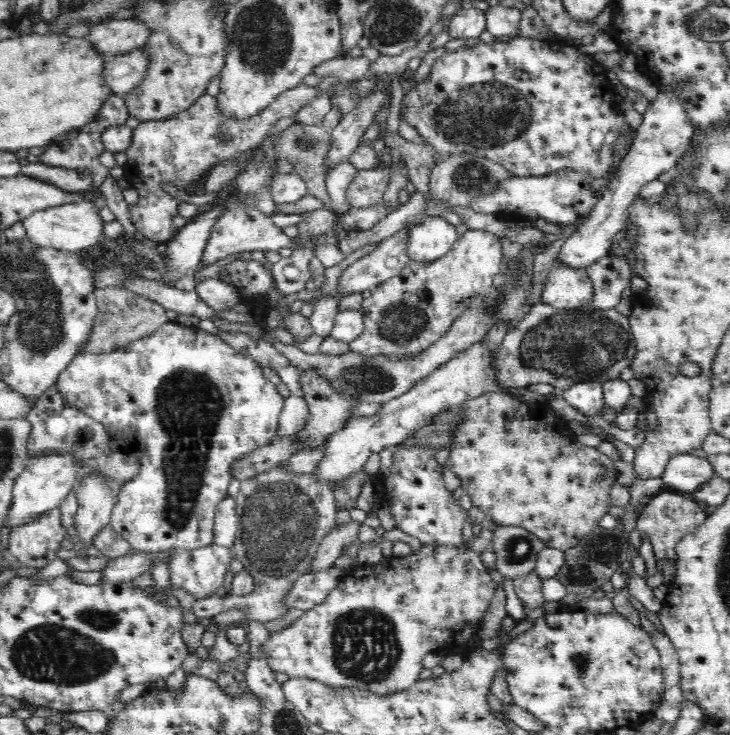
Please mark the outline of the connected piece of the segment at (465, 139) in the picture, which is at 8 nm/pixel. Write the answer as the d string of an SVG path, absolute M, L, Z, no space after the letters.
M511 37L508 42L493 41L484 43L480 41L471 47L465 46L456 51L450 51L438 58L434 63L430 76L412 85L411 89L404 95L402 103L407 106L405 122L418 131L419 136L425 138L433 147L440 159L449 158L454 154L472 154L486 157L501 166L504 166L513 177L549 177L549 174L558 172L586 173L587 178L593 180L604 178L610 172L610 166L614 164L614 142L622 136L622 128L627 120L624 114L617 114L616 108L619 93L606 76L607 69L596 62L592 55L584 54L578 50L577 45L568 45L563 40L538 40L535 38Z

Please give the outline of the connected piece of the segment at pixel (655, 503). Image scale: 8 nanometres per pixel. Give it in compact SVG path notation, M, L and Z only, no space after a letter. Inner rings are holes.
M669 490L650 496L649 500L644 502L643 510L638 515L637 531L642 539L645 536L649 539L655 558L658 560L658 567L663 567L667 561L676 563L675 546L678 544L678 540L684 534L694 530L700 522L703 522L708 512L702 509L690 496Z

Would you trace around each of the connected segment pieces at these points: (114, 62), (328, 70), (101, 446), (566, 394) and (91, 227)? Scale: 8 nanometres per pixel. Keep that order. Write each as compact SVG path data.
M142 48L115 57L107 56L102 68L102 81L111 93L124 97L142 82L146 68L146 53L142 53Z
M336 57L314 66L313 72L318 78L334 76L339 82L353 82L364 78L370 67L371 61L362 57Z
M51 386L37 399L37 405L27 414L32 428L28 439L28 456L36 458L44 453L70 455L80 461L97 458L100 464L106 462L110 452L108 434L104 425L97 423L73 405L70 407L62 397L62 393Z
M582 382L572 385L562 392L563 398L572 408L582 412L584 416L600 418L606 406L603 394L603 385L598 382Z
M90 201L67 203L46 210L33 212L23 220L25 232L38 246L54 247L58 251L81 252L104 240L104 222L100 218L100 208Z

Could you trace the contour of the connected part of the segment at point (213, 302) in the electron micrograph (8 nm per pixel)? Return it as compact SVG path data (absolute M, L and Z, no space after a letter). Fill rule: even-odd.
M208 277L199 280L195 286L199 297L207 302L216 312L224 312L234 308L240 302L240 293L233 284L226 283L220 278Z

